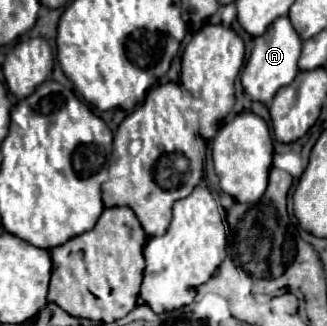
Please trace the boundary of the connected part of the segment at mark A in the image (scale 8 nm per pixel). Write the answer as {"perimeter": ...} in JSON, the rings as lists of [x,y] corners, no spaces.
{"perimeter":[[[278,17],[268,29],[266,33],[262,33],[260,37],[254,37],[254,49],[252,55],[240,75],[242,87],[244,91],[254,99],[254,101],[262,101],[266,107],[270,105],[272,97],[276,95],[276,91],[284,85],[290,85],[298,73],[298,59],[300,59],[300,51],[302,51],[302,41],[300,37],[296,37],[296,31],[292,29],[292,23],[288,21],[288,17]]]}

